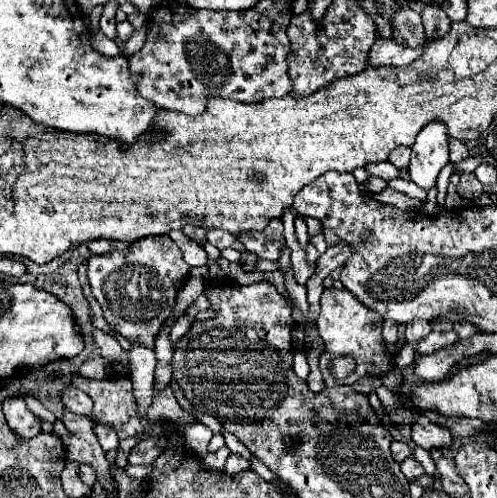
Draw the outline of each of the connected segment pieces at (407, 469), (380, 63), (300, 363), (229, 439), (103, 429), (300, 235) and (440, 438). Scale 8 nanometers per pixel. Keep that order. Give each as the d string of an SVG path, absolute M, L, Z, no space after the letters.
M409 456L407 460L403 460L403 462L401 462L401 472L407 476L407 480L413 480L413 478L417 478L417 476L425 474L423 466L421 466L413 456Z
M375 40L373 50L369 50L367 66L383 68L383 66L407 66L423 54L423 48L407 48L397 44L395 40Z
M295 350L295 374L301 376L303 380L309 374L309 362L307 362L307 352L305 350Z
M224 428L221 431L221 433L224 436L225 444L232 453L237 452L238 454L245 457L249 462L251 462L251 460L253 459L253 455L251 454L249 449L237 439L237 437L234 434L225 430Z
M97 424L95 430L97 430L97 436L99 436L99 442L101 442L103 452L109 452L109 450L115 450L117 448L119 438L117 438L115 430L111 428L111 424Z
M297 218L295 220L295 236L297 236L301 248L305 250L307 244L309 244L309 232L307 232L307 224L303 222L303 218Z
M419 414L417 420L413 422L413 434L411 434L413 442L425 450L431 448L445 448L453 444L453 438L449 434L449 430L441 424L431 422L427 416Z

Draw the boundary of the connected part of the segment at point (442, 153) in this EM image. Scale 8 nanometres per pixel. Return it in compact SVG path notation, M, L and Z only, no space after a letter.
M433 120L417 134L415 144L411 146L411 162L409 174L411 180L429 190L435 186L435 180L441 168L449 162L449 148L447 148L447 126L441 120Z

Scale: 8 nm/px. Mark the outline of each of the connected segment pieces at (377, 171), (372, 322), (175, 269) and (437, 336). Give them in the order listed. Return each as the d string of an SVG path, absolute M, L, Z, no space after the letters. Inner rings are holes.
M373 162L373 166L365 166L365 170L371 176L379 176L383 180L391 180L391 178L399 176L399 170L391 162Z
M335 288L323 290L317 330L325 342L325 352L319 356L319 366L321 366L325 386L337 386L341 382L353 384L361 376L383 376L385 372L391 370L391 366L393 366L391 360L395 356L395 350L385 348L385 342L381 336L381 326L383 326L383 320L377 314L373 314L371 310L367 310L365 306L361 306L361 302L357 302L357 298L353 298L353 294L349 294L349 290L345 290L345 288L343 290L335 290ZM343 356L351 356L355 360L355 368L347 378L339 380L331 372L331 362L335 358L343 358Z
M167 234L141 238L125 252L115 250L87 260L91 292L101 304L107 324L111 324L127 340L139 340L143 346L153 346L163 320L175 306L177 290L185 286L187 272L189 264Z
M431 332L429 336L425 336L423 340L419 340L417 344L417 352L419 354L429 354L429 352L437 352L449 344L457 342L455 332Z

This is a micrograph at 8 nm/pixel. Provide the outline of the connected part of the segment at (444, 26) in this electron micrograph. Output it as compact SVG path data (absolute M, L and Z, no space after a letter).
M427 4L423 10L421 10L421 18L423 18L423 26L425 26L425 34L427 34L427 40L437 40L437 38L443 38L445 34L449 34L451 30L451 20L449 16L445 16L443 8L441 6L433 6L433 4Z

